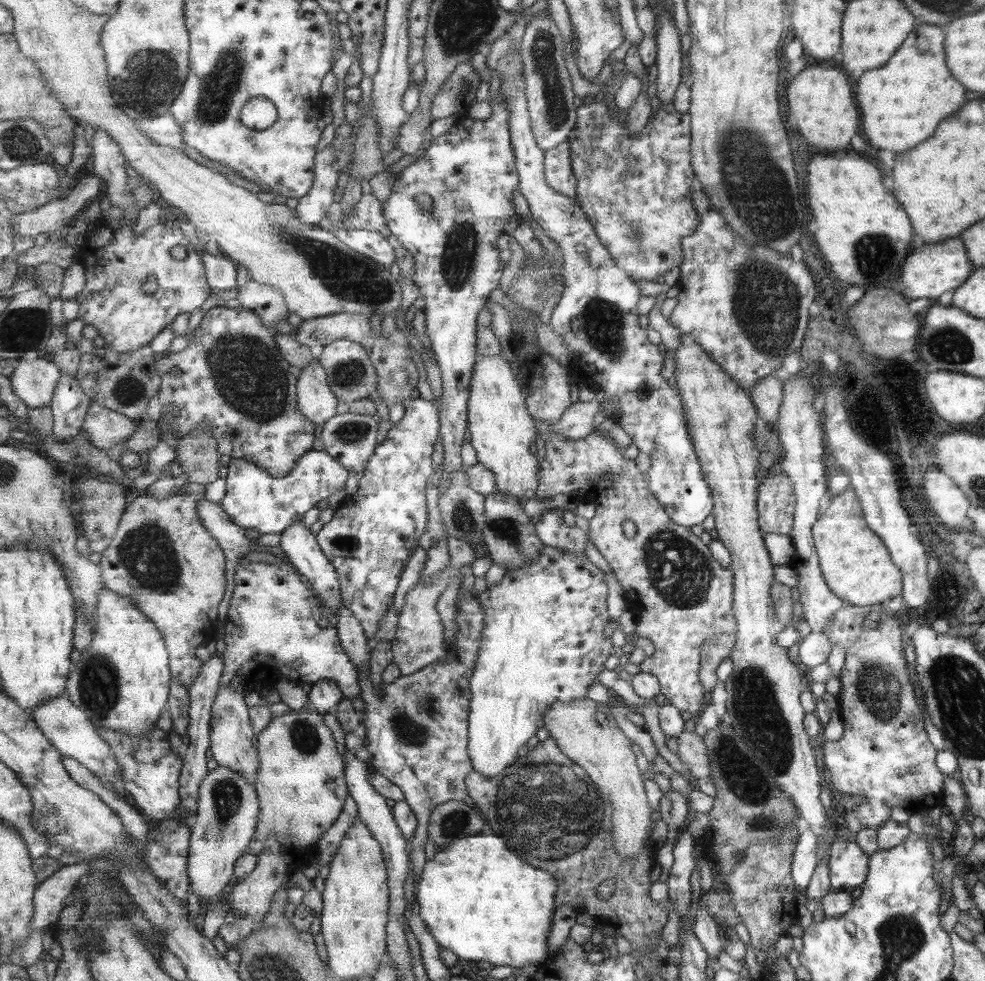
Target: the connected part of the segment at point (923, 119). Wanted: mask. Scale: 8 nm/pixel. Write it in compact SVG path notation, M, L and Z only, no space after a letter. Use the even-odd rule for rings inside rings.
M927 23L915 26L903 48L891 55L883 68L863 72L857 78L855 100L859 100L863 132L873 148L905 152L929 138L937 124L965 102L965 88L945 68L945 34L937 26Z

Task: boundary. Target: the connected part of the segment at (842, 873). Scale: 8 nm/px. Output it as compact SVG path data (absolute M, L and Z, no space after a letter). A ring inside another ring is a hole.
M838 835L828 850L829 891L849 893L861 887L869 870L869 857L857 841L848 842Z

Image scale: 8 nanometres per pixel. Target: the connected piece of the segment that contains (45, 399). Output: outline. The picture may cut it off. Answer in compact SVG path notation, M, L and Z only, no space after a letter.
M40 354L32 362L16 361L10 380L16 396L27 404L28 409L43 408L54 402L62 373L49 354Z

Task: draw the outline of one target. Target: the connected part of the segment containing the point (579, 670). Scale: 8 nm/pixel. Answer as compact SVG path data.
M547 547L542 555L533 564L528 564L525 568L516 570L507 570L505 577L497 585L490 586L488 590L477 594L477 600L481 602L483 610L485 610L486 627L480 655L476 662L477 667L473 671L472 677L469 679L469 687L472 693L470 699L470 757L475 772L480 772L489 780L495 778L498 774L502 774L510 766L513 766L519 758L519 750L521 746L525 746L529 742L529 738L533 738L537 734L537 730L545 724L544 716L547 711L559 701L571 702L575 699L584 699L587 697L588 688L593 683L593 679L603 669L603 663L607 660L609 652L612 652L612 642L603 634L603 627L609 622L607 612L605 612L605 588L604 574L593 565L585 556L578 556L572 552L561 551L556 547Z

